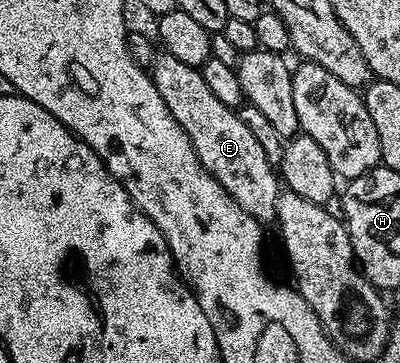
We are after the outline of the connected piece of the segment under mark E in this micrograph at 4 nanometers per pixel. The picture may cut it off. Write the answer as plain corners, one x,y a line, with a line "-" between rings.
161,51
150,69
154,86
158,86
158,94
162,94
162,102
166,102
166,110
174,114
174,122
186,130
186,138
194,146
194,154
206,166
206,170
250,214
261,222
275,221
278,198
282,191
278,172
266,158
261,144
255,140
250,126
242,122
239,111
230,106
222,106
218,98
214,98
210,86
206,86
206,78
201,69
186,66
186,62
178,62
169,52

